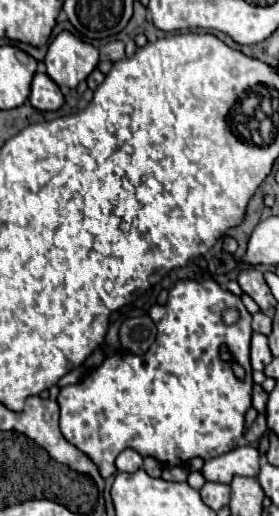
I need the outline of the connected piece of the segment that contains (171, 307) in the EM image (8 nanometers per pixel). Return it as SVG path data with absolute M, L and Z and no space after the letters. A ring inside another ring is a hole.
M181 279L169 291L167 303L153 305L149 309L149 315L157 325L157 339L151 345L151 351L147 351L147 355L129 355L125 351L113 353L105 357L105 361L85 379L63 387L57 397L61 409L61 433L69 443L79 447L97 463L103 477L113 475L115 457L123 449L135 449L141 457L155 457L159 463L169 467L183 467L193 457L201 457L203 461L207 461L235 449L239 437L245 431L245 411L251 407L253 369L249 363L251 313L245 309L243 301L231 291L225 291L213 279ZM227 307L239 309L239 323L225 325L221 321L221 313ZM221 343L227 343L235 361L241 363L247 371L245 381L239 381L233 375L231 367L221 361Z

